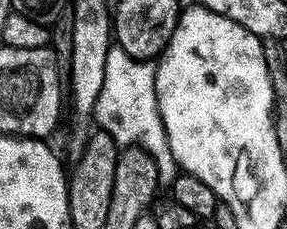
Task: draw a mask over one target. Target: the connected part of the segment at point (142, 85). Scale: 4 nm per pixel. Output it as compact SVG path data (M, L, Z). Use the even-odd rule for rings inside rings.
M113 47L109 51L105 59L105 81L101 87L101 95L97 95L93 121L99 124L96 126L102 132L113 135L113 139L120 147L144 149L157 163L160 182L174 182L177 166L159 114L155 94L155 65L151 61L133 59L125 50L118 47Z

